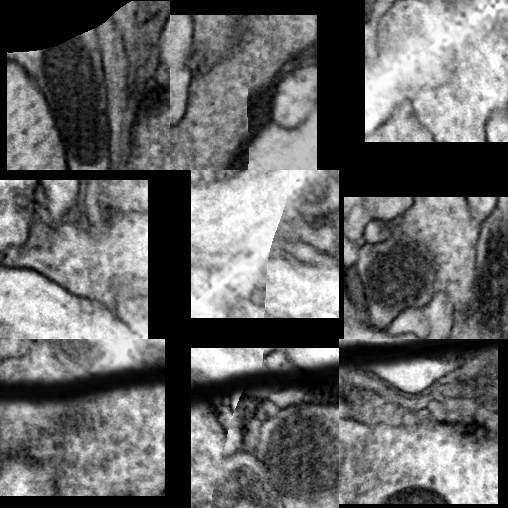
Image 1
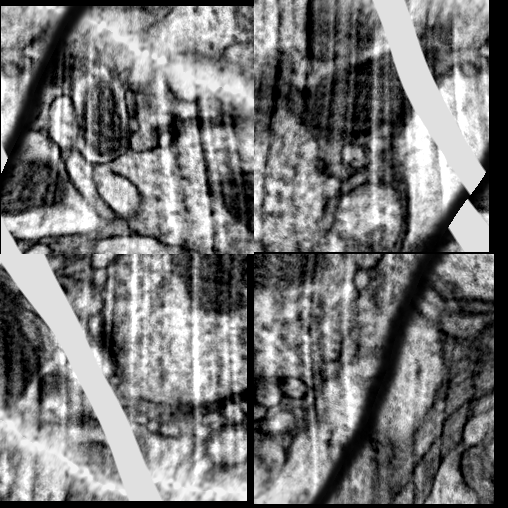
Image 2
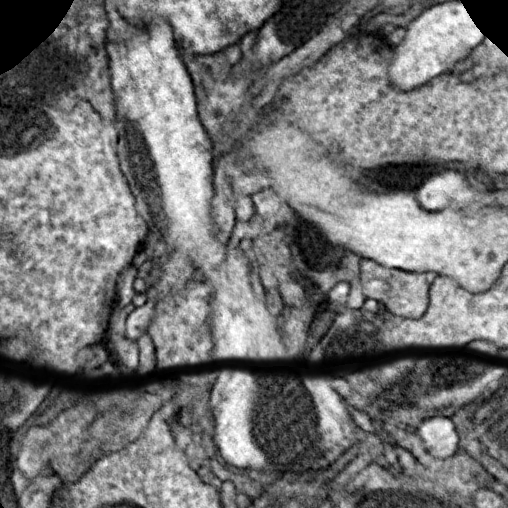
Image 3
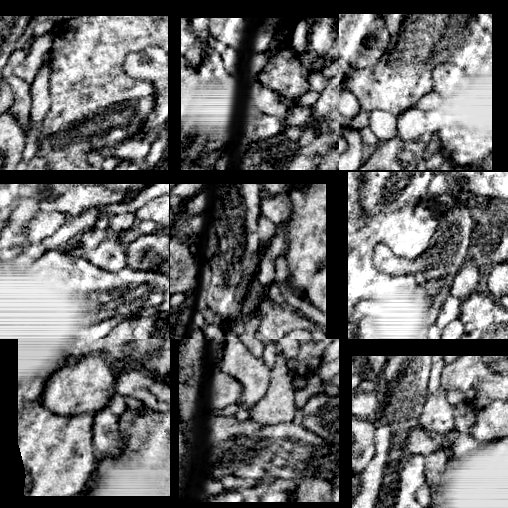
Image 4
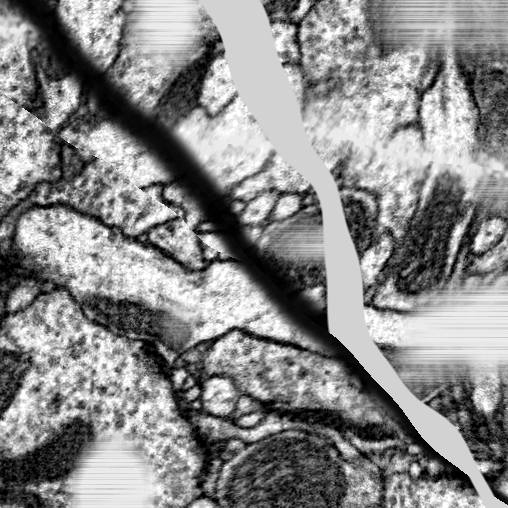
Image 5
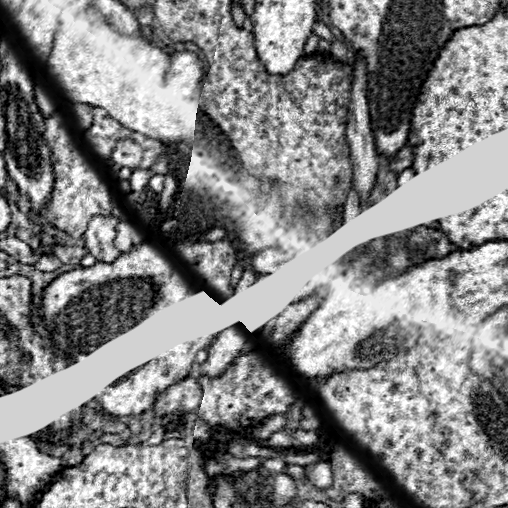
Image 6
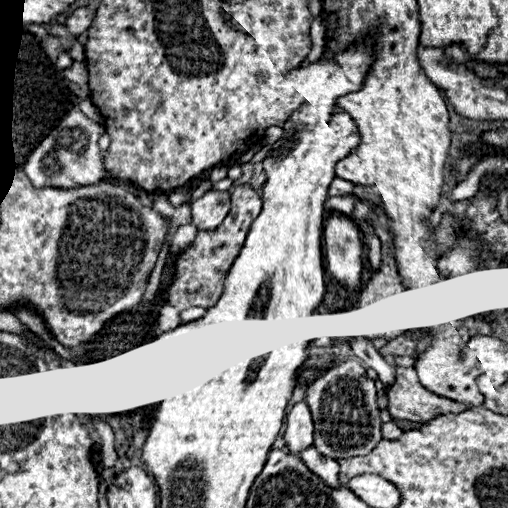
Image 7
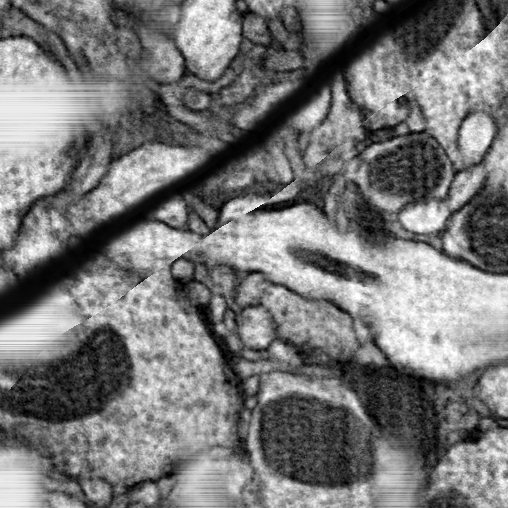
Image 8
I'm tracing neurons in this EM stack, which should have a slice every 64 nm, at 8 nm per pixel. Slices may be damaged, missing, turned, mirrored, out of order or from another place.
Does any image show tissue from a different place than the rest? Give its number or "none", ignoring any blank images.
4

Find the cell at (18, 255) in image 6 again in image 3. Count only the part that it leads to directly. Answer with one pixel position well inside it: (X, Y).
(414, 443)

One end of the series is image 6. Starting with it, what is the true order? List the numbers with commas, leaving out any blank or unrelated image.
6, 3, 1, 5, 7, 8, 2

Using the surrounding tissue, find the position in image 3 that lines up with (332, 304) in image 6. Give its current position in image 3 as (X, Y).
(197, 178)

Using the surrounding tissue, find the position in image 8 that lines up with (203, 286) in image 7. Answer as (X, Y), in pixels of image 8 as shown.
(330, 327)

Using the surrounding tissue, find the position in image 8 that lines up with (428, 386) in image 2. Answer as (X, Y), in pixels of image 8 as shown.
(164, 156)

